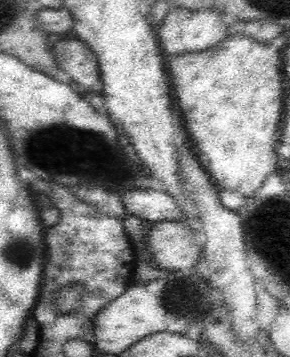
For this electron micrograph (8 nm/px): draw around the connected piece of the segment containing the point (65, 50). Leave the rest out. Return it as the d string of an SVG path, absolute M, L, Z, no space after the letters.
M59 39L53 45L53 53L57 65L61 67L61 73L67 73L81 89L93 91L93 87L101 81L97 57L81 41Z

